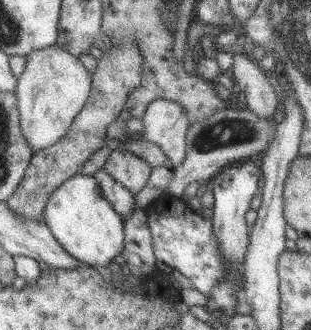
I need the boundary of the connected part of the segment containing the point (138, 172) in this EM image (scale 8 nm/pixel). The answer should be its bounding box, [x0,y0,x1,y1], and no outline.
[103,148,151,195]

